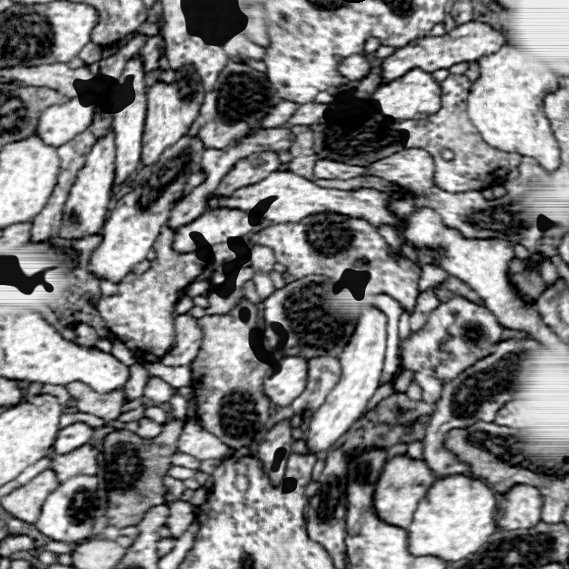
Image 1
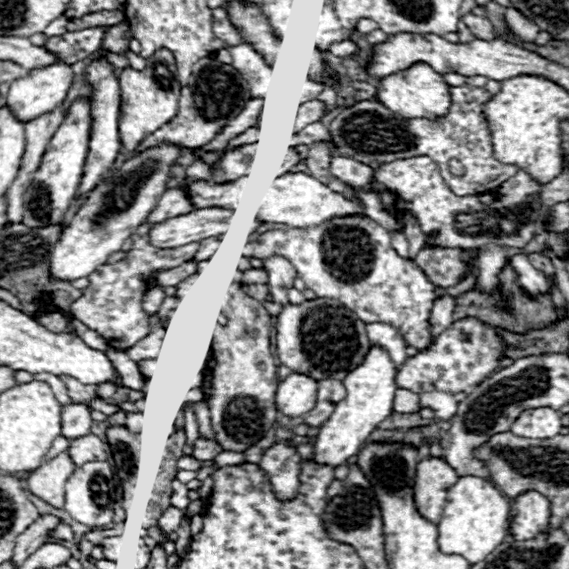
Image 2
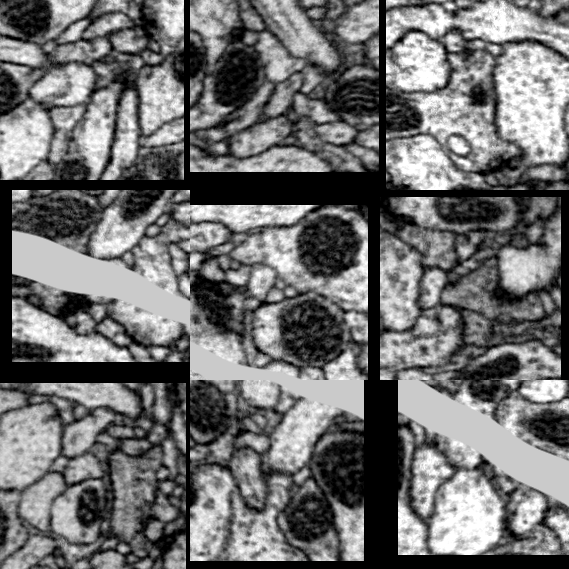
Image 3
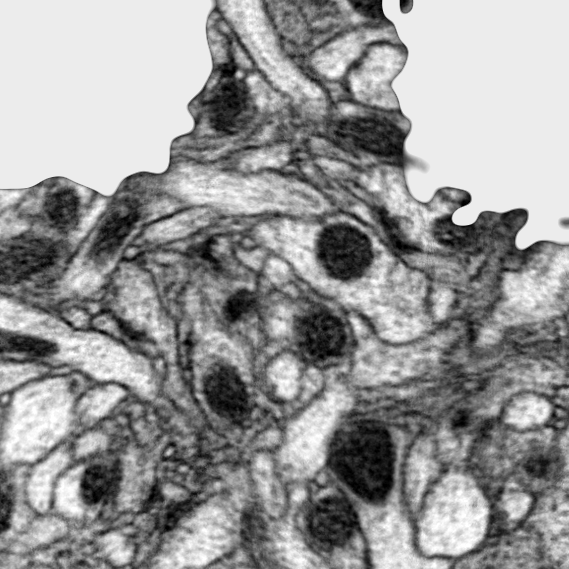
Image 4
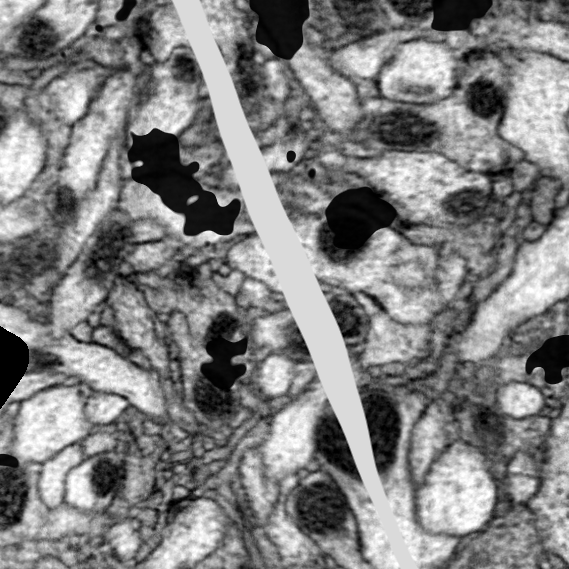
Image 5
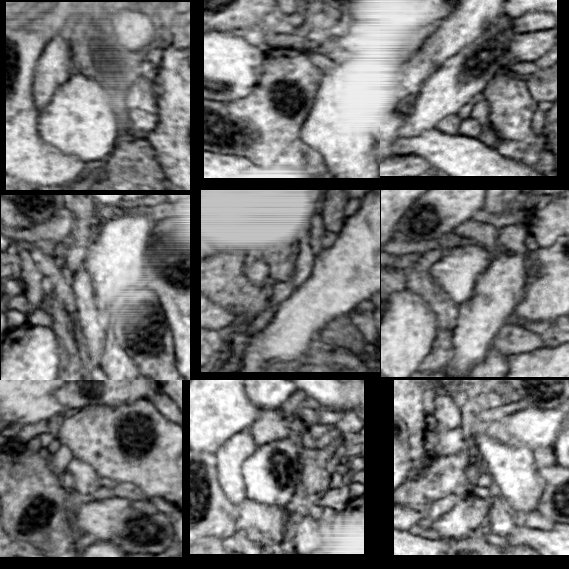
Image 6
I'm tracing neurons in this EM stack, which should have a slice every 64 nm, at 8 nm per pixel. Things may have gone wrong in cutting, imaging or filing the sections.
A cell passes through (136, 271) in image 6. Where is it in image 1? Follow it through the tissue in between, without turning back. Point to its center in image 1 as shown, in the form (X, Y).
(363, 363)

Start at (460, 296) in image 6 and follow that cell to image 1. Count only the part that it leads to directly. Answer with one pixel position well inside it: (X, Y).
(58, 125)

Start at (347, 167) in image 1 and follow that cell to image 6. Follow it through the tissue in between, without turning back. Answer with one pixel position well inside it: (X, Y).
(501, 522)

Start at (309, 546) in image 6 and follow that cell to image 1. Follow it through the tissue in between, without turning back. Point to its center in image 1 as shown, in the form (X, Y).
(95, 558)

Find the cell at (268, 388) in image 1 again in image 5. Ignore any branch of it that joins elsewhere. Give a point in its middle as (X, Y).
(275, 374)

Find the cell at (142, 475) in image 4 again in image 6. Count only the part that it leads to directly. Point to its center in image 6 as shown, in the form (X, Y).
(315, 478)

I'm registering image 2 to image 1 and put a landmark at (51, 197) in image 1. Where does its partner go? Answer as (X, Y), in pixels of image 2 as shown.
(15, 184)

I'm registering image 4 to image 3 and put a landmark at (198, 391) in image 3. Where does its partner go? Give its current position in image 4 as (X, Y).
(220, 381)

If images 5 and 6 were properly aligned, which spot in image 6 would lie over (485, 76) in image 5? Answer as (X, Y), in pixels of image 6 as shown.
(289, 75)

